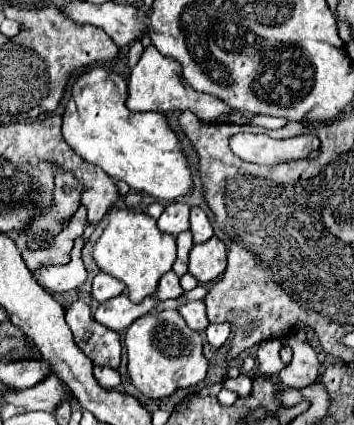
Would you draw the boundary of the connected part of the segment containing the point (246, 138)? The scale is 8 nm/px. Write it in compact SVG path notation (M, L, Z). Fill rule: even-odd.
M237 133L229 139L229 145L233 147L233 153L243 161L281 163L305 159L311 151L319 147L319 139L315 135L297 135L279 141L271 139L269 135Z

